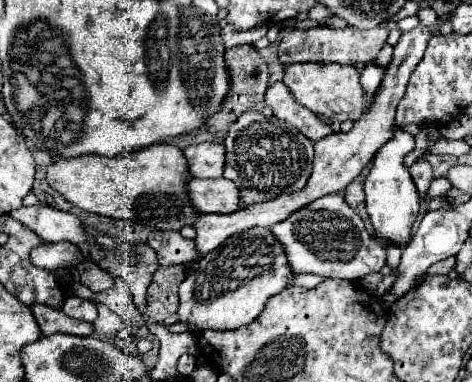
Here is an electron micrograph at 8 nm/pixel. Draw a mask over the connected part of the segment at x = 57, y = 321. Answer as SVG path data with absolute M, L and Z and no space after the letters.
M34 305L32 313L42 329L42 335L54 335L54 333L68 333L68 335L92 335L94 325L86 323L86 321L76 321L72 317L68 317L62 309L54 309L48 305Z

